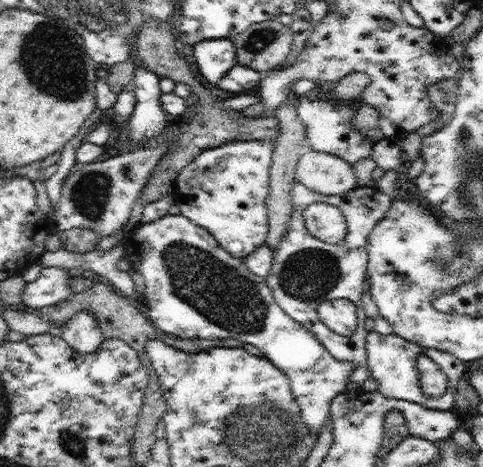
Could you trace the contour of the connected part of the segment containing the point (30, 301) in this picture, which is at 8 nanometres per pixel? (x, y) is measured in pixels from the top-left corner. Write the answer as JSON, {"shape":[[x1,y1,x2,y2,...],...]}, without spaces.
{"shape":[[53,265,43,267,39,278,26,284,21,302,27,308,43,308,69,300,73,291,69,288,69,269]]}

